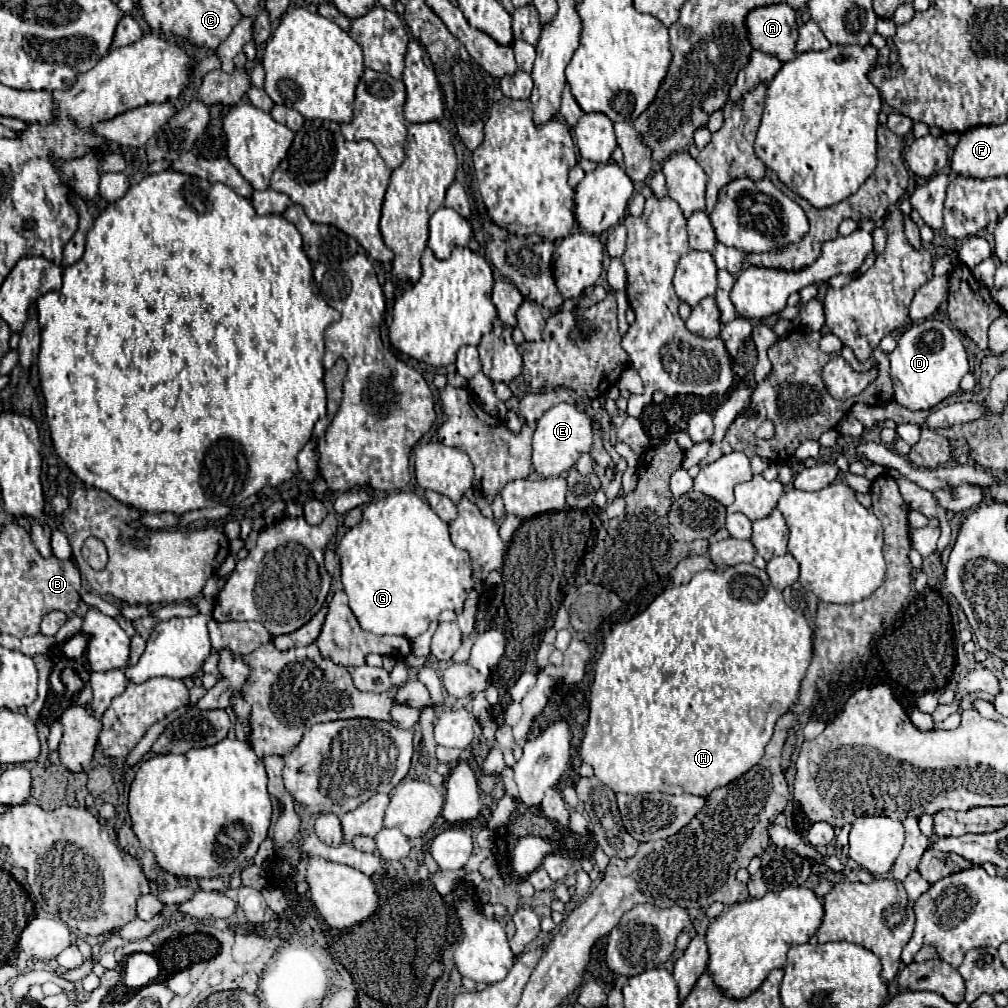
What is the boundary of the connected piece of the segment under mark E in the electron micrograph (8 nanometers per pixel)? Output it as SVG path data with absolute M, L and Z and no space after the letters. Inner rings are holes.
M558 403L550 411L546 411L538 421L532 437L532 463L536 467L536 473L540 477L558 477L566 473L572 465L576 465L582 453L592 451L592 433L598 425L600 423L586 411L580 411L570 403Z

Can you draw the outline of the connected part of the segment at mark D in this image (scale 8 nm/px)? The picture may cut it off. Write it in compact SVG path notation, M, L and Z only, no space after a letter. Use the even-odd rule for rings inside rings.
M926 319L924 323L906 329L898 339L898 347L890 353L890 365L894 399L910 411L932 409L940 401L956 395L960 389L960 379L970 369L960 333L938 319Z

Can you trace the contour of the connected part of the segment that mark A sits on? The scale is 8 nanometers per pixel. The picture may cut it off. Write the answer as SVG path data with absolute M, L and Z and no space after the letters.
M774 3L752 9L746 19L752 49L776 55L780 61L794 59L796 13L788 3Z

